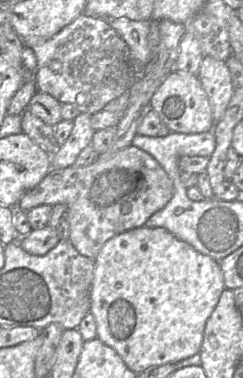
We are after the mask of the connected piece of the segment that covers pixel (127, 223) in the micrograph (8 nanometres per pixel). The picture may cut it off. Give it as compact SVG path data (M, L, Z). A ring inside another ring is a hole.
M129 146L109 159L98 159L89 166L70 166L65 169L51 170L32 190L18 202L17 208L26 212L40 205L64 204L68 207L70 227L69 240L83 256L95 259L103 245L114 236L139 228L156 212L162 210L173 198L174 186L162 166L147 152Z

